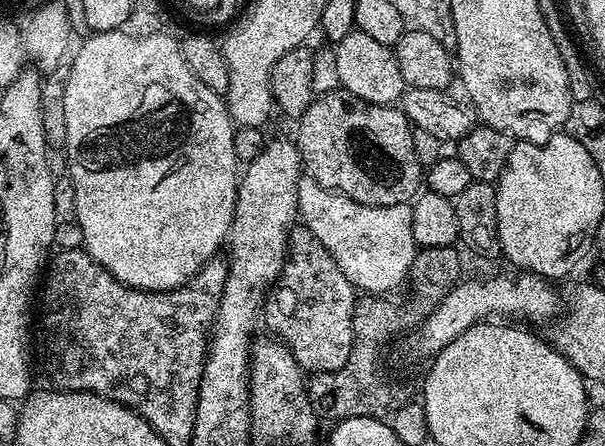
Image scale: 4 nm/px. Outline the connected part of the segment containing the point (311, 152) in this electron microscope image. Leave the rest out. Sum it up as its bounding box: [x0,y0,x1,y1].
[296,88,424,206]

